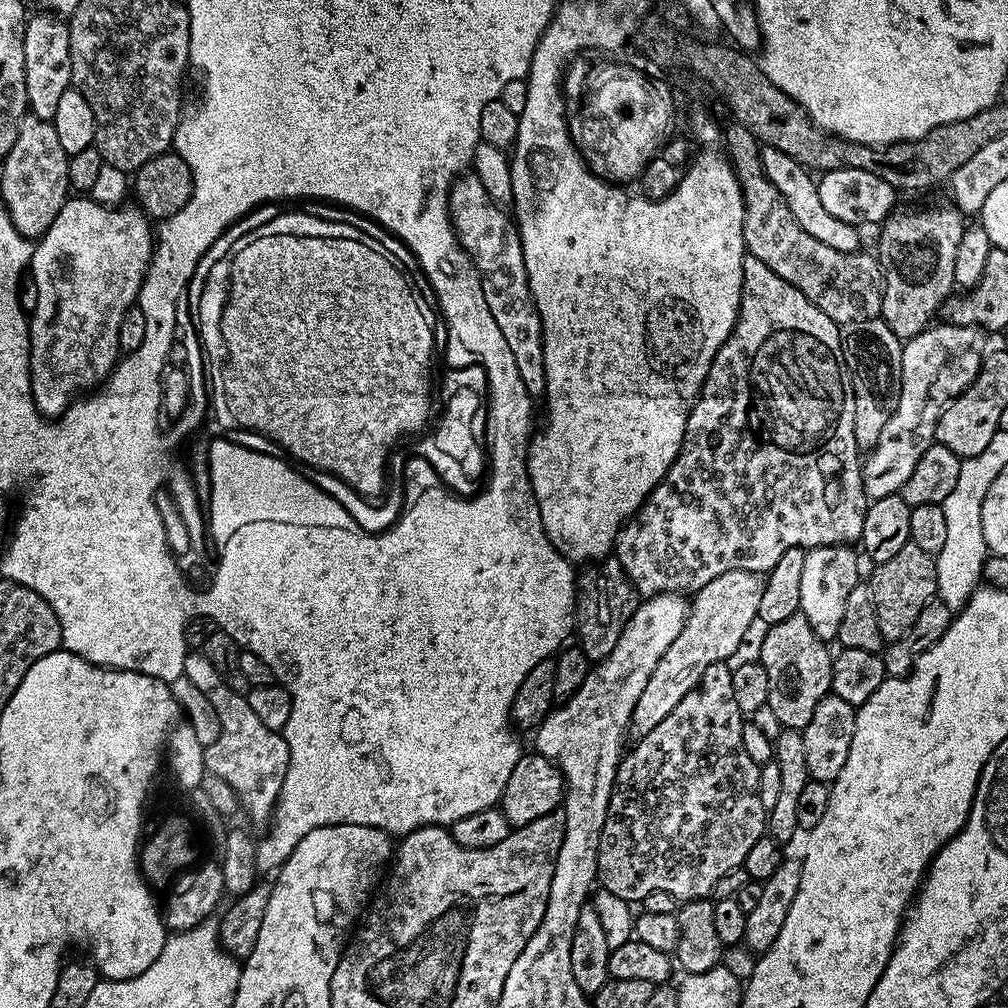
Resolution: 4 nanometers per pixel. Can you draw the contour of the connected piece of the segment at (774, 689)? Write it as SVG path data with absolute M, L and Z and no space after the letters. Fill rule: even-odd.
M799 611L786 622L778 622L767 629L760 644L758 659L770 677L768 705L778 718L781 728L803 729L814 718L814 706L829 695L832 687L832 658L829 645L810 630L810 622Z

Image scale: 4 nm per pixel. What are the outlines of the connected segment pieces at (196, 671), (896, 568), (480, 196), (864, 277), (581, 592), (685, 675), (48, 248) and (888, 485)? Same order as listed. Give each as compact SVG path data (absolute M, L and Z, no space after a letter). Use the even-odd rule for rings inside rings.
M192 650L185 655L183 676L190 678L190 682L194 682L194 686L198 686L198 690L202 690L202 694L206 694L210 698L210 702L214 702L218 722L222 722L222 730L218 734L218 738L215 742L210 742L210 746L204 749L205 769L211 775L223 778L226 782L230 782L230 786L234 786L234 794L238 794L243 815L248 815L252 820L267 821L276 808L276 800L280 797L282 782L286 778L286 770L290 762L290 750L283 735L270 730L270 726L265 726L255 716L254 710L250 710L248 705L247 695L243 692L236 692L230 687L222 678L222 674L218 674L218 670L214 670L210 658L206 658L203 651Z
M909 542L894 554L887 562L875 565L872 577L867 577L867 584L874 594L874 610L878 610L878 630L882 630L885 642L902 638L918 622L918 614L930 601L937 599L935 582L936 561L926 550Z
M461 174L453 180L452 189L448 191L448 215L452 217L452 229L460 240L461 248L466 250L473 266L480 271L486 306L490 306L490 315L494 317L498 330L502 330L502 338L506 338L510 345L510 354L514 354L522 388L533 398L543 397L546 366L542 322L530 294L526 262L515 223L509 213L494 203L490 194L486 194L486 186L482 186L474 174Z
M729 123L728 132L732 135L732 152L730 159L736 170L736 177L744 195L744 246L747 255L758 258L778 278L790 282L797 288L822 314L826 314L841 326L859 320L874 320L880 316L880 307L884 297L884 272L875 255L867 256L864 250L858 252L839 252L830 250L818 238L810 238L798 222L794 222L794 214L790 214L790 206L786 206L786 198L766 178L766 170L762 170L760 158L761 143L746 130L746 126Z
M605 558L589 563L579 573L576 581L574 636L580 639L577 640L578 646L588 655L589 661L605 660L610 650L618 646L618 638L622 638L622 630L634 614L637 603L638 593L616 559Z
M730 570L730 574L706 582L706 586L694 593L678 638L674 638L670 650L658 658L658 666L654 666L654 674L650 674L650 682L646 682L634 706L634 714L628 723L628 731L633 737L650 734L650 730L654 730L654 726L658 726L658 722L662 722L662 718L666 718L666 714L670 714L670 710L674 710L674 706L696 688L702 674L706 674L706 666L731 661L752 624L757 623L758 602L762 599L763 589L764 576L761 573Z
M70 198L62 206L62 210L58 210L58 218L54 218L54 222L50 222L50 230L46 230L33 247L30 276L32 272L32 284L36 287L36 305L33 306L32 312L30 308L30 323L28 326L30 386L32 387L32 397L36 403L36 408L40 411L41 416L45 418L61 416L72 405L73 400L99 389L121 359L120 345L122 345L122 339L119 334L119 327L122 326L122 320L126 316L126 312L140 299L140 287L144 281L144 276L148 273L148 268L152 265L152 249L154 247L154 228L151 228L153 225L150 223L149 217L145 216L139 207L126 207L108 207L96 203L91 198Z
M951 322L937 323L903 341L902 386L898 406L890 414L890 422L882 426L878 442L863 461L864 493L869 501L897 495L910 478L918 458L936 439L936 423L944 409L965 392L980 372L980 362L986 355L984 336L979 327Z

